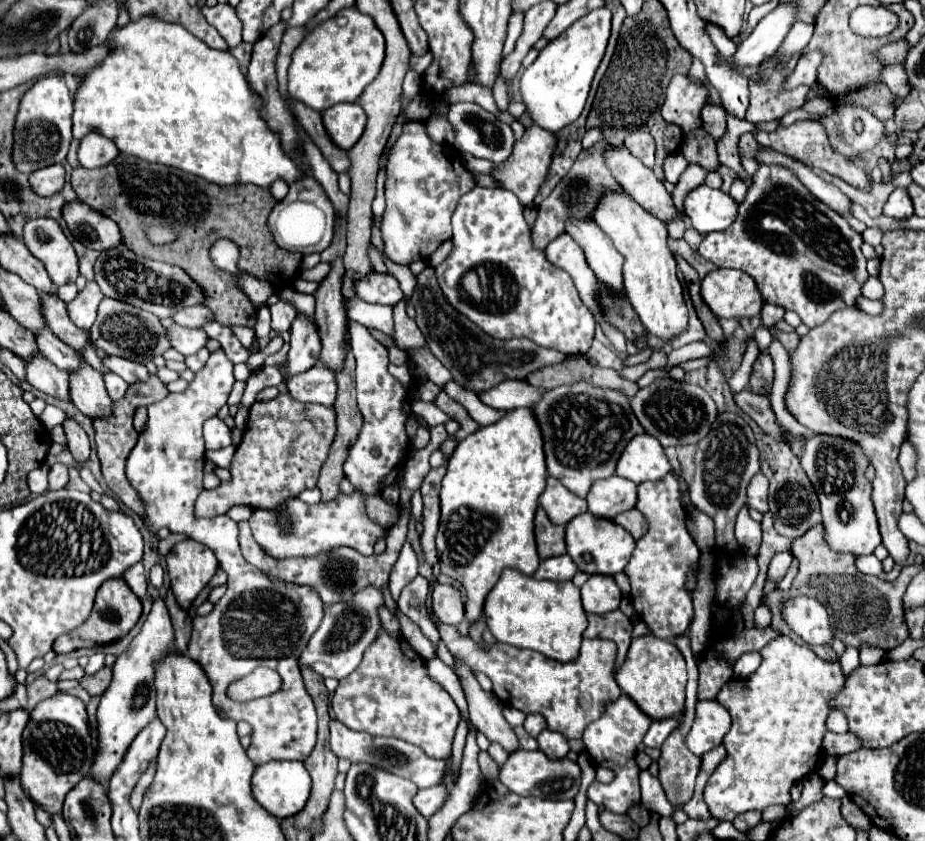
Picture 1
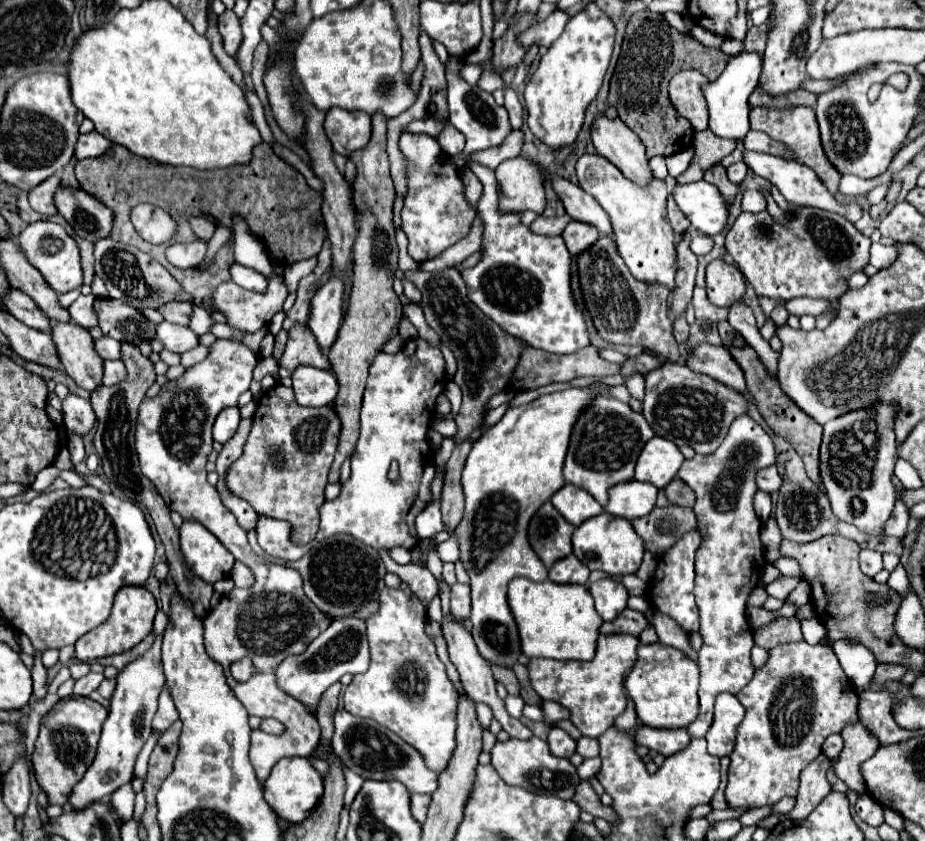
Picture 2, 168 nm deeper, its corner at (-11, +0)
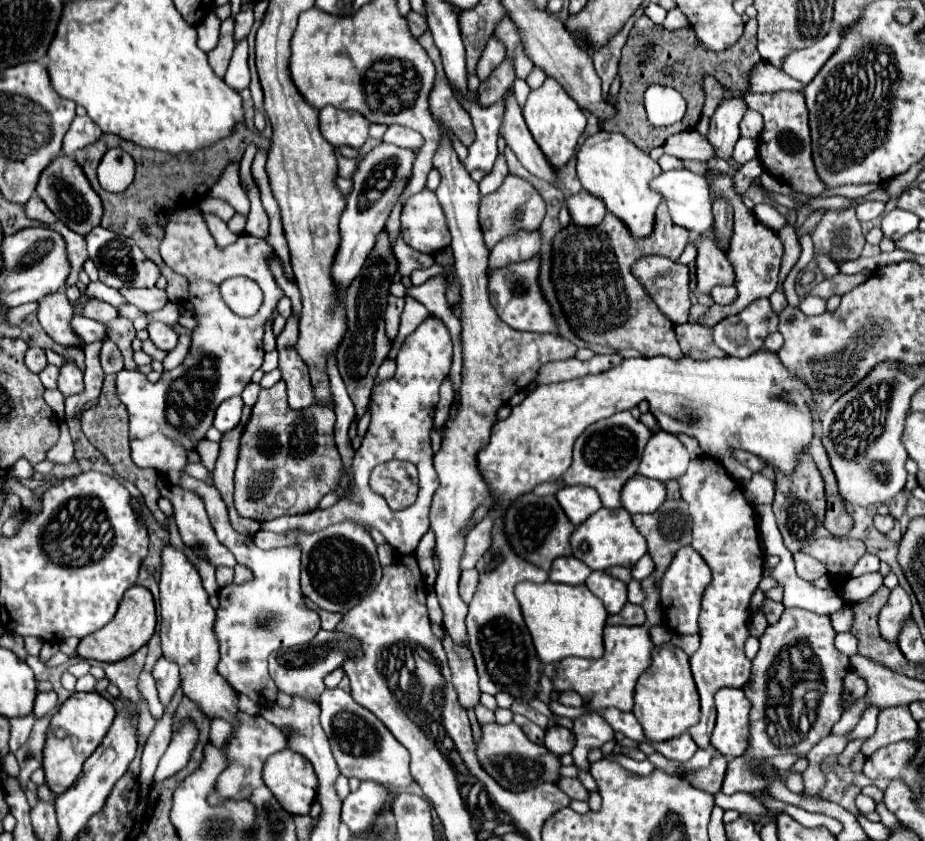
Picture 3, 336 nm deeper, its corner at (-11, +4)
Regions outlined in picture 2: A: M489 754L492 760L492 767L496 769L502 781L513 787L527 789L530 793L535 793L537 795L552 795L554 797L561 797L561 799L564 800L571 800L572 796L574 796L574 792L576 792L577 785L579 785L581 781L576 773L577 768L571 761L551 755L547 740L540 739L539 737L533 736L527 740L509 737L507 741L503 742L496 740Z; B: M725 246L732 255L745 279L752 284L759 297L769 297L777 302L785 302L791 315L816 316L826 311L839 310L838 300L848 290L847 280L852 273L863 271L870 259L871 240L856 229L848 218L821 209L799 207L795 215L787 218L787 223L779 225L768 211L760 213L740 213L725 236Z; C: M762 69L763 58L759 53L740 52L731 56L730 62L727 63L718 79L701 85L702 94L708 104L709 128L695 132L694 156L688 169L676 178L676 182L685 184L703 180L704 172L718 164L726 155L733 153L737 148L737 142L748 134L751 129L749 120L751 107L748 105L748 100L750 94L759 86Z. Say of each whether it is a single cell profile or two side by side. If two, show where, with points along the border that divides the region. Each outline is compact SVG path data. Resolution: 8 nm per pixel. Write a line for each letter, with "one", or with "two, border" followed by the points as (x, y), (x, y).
A: one
B: two, border (784, 301), (797, 296), (823, 297), (830, 303), (829, 309)
C: two, border (708, 128), (720, 137), (733, 138), (737, 141)

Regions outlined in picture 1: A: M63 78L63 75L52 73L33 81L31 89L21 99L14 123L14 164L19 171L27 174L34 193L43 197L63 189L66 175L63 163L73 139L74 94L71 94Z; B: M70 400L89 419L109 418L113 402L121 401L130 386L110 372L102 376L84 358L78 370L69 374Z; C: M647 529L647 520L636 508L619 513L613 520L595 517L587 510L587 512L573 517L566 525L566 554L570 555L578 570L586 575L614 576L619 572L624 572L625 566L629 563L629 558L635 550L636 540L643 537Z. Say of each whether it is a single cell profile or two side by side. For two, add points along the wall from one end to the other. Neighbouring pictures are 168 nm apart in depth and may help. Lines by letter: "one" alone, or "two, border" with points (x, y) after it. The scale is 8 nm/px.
A: two, border (62, 164), (58, 162), (48, 164), (38, 168), (28, 176)
B: two, border (104, 376), (103, 384), (106, 393), (114, 401)
C: two, border (611, 520), (620, 524), (636, 539)

